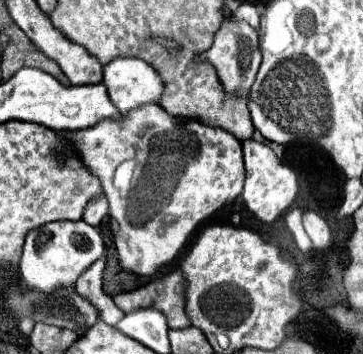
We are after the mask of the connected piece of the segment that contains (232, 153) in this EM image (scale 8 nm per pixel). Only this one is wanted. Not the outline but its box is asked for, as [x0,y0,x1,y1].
[69,103,243,277]

